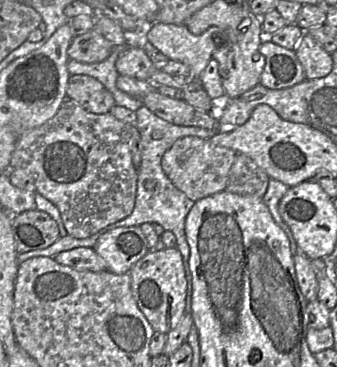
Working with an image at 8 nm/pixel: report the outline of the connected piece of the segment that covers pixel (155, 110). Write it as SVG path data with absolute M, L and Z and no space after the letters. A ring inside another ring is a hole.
M153 91L141 101L153 114L169 123L219 131L220 123L217 118L210 112L198 110L185 100L173 99Z

